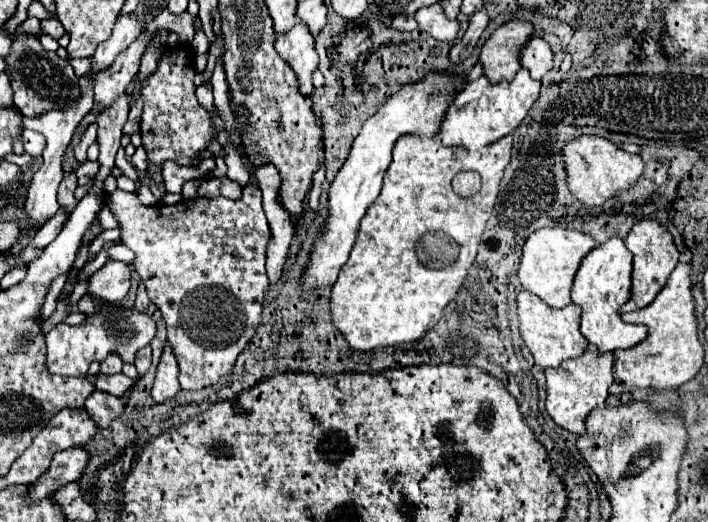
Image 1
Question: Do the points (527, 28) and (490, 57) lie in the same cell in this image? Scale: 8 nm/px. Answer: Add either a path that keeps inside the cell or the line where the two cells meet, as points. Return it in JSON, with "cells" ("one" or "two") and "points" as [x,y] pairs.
{"cells":"one","points":[[503,33]]}

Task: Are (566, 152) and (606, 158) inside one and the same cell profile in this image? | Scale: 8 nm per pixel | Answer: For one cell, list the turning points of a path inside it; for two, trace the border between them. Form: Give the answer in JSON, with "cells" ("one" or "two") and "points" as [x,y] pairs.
{"cells":"one","points":[[580,149]]}

